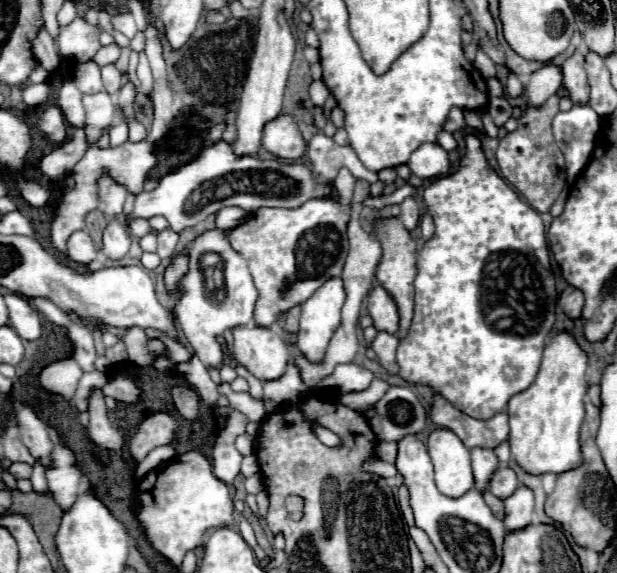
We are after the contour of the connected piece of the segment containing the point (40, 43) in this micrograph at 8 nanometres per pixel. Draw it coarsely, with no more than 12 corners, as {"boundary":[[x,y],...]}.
{"boundary":[[42,27],[32,43],[34,57],[48,71],[60,65],[58,49]]}

